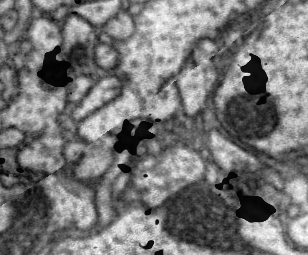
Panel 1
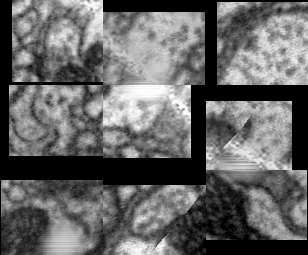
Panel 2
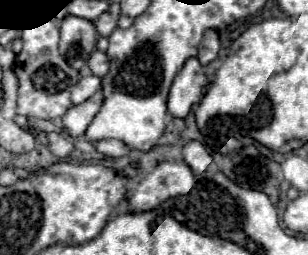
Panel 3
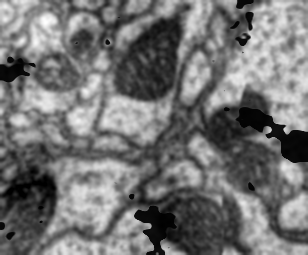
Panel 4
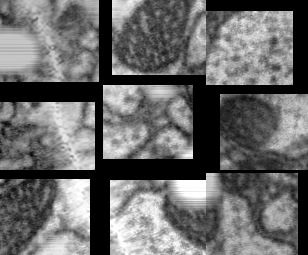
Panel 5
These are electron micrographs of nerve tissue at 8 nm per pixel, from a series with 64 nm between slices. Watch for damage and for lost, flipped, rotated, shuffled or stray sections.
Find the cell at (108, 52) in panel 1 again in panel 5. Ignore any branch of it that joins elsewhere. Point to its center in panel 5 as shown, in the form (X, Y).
(90, 39)

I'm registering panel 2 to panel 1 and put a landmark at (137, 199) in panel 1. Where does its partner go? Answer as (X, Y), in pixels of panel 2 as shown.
(130, 234)

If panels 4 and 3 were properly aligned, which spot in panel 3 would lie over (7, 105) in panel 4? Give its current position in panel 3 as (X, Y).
(0, 108)

